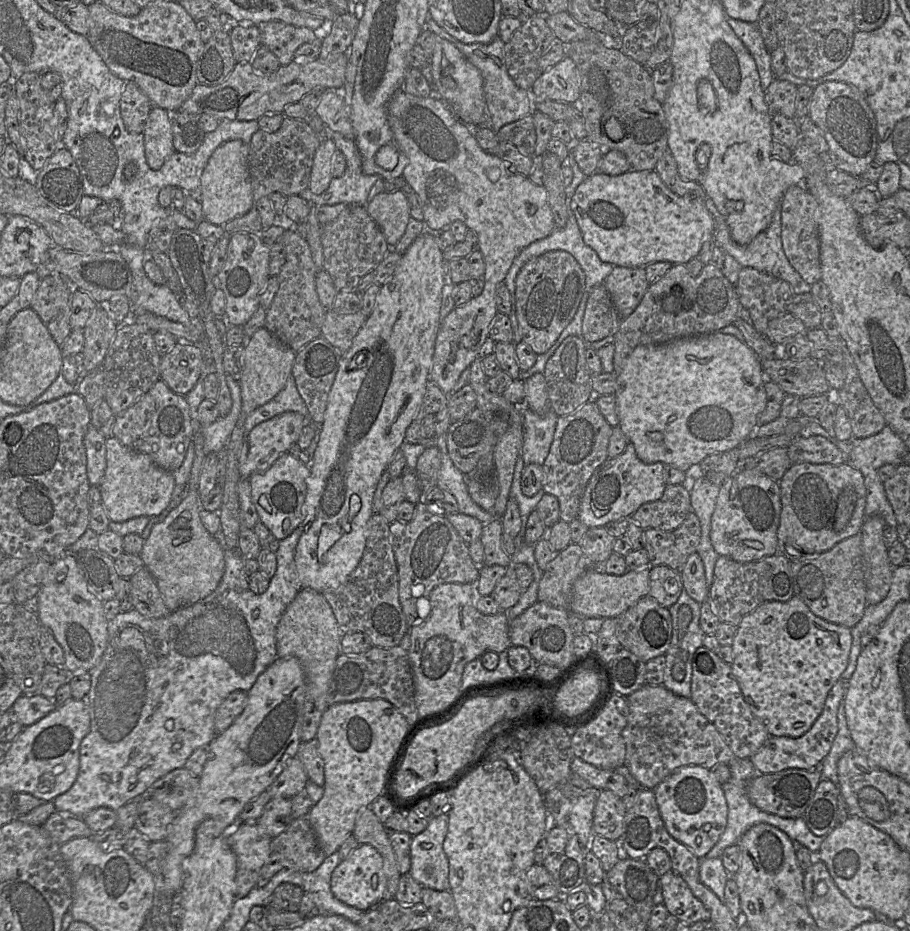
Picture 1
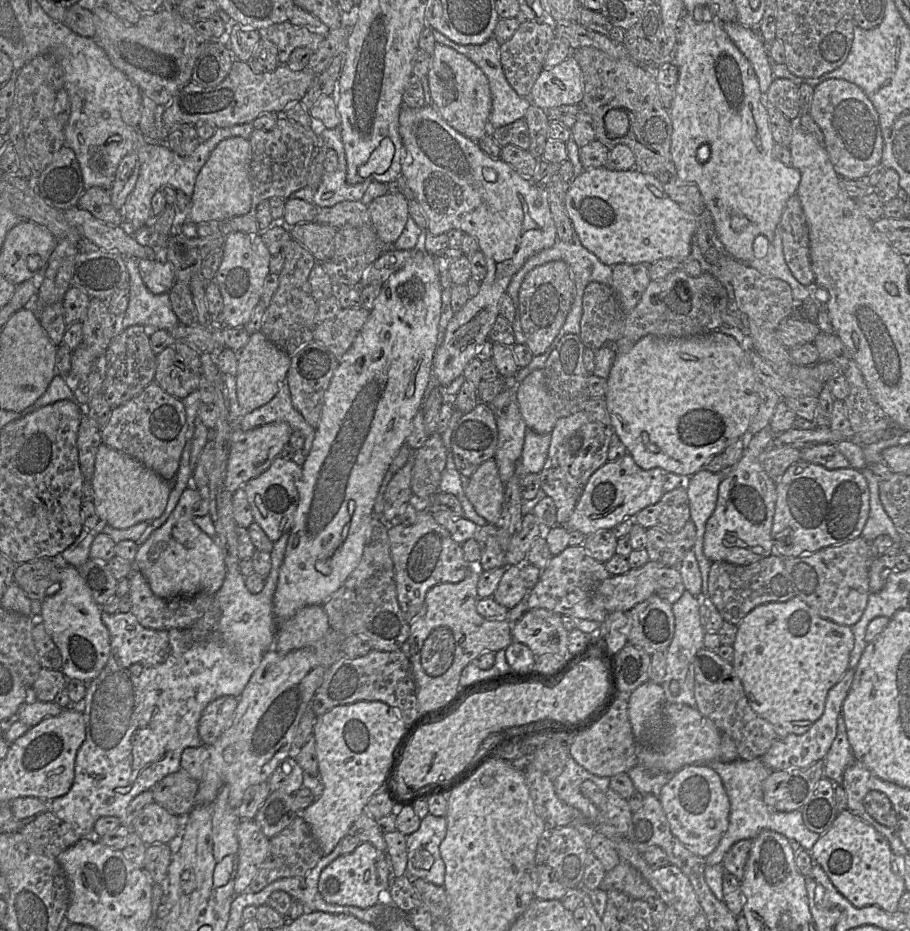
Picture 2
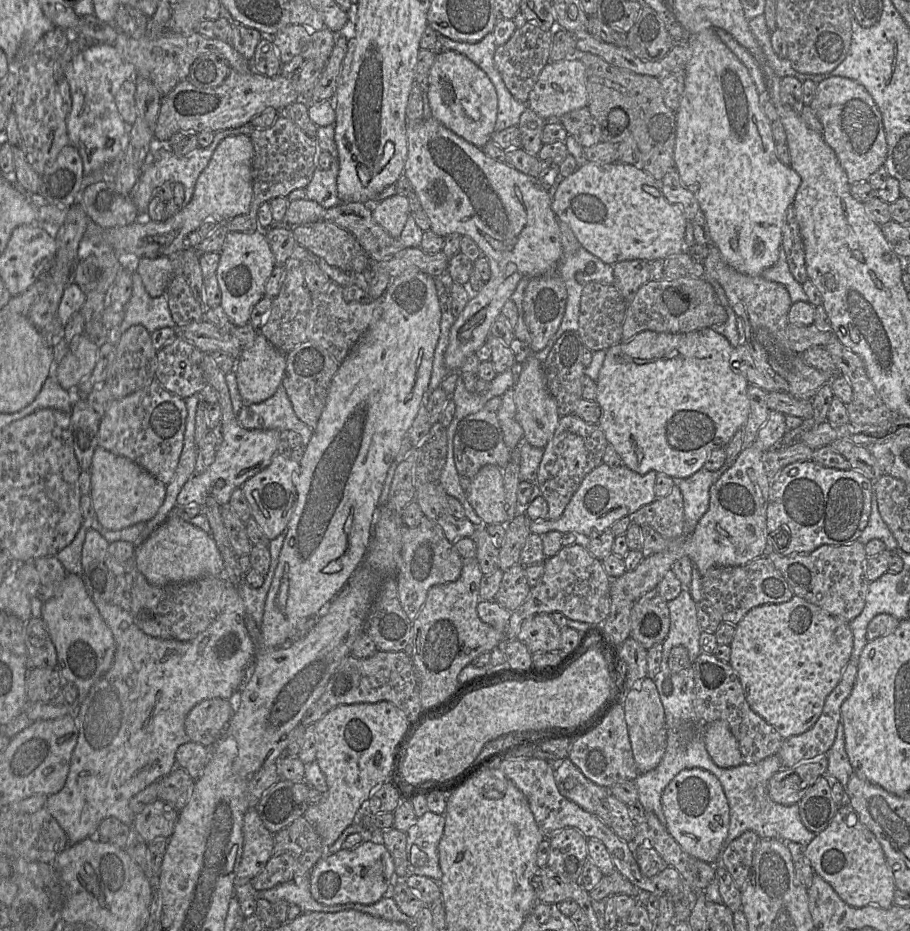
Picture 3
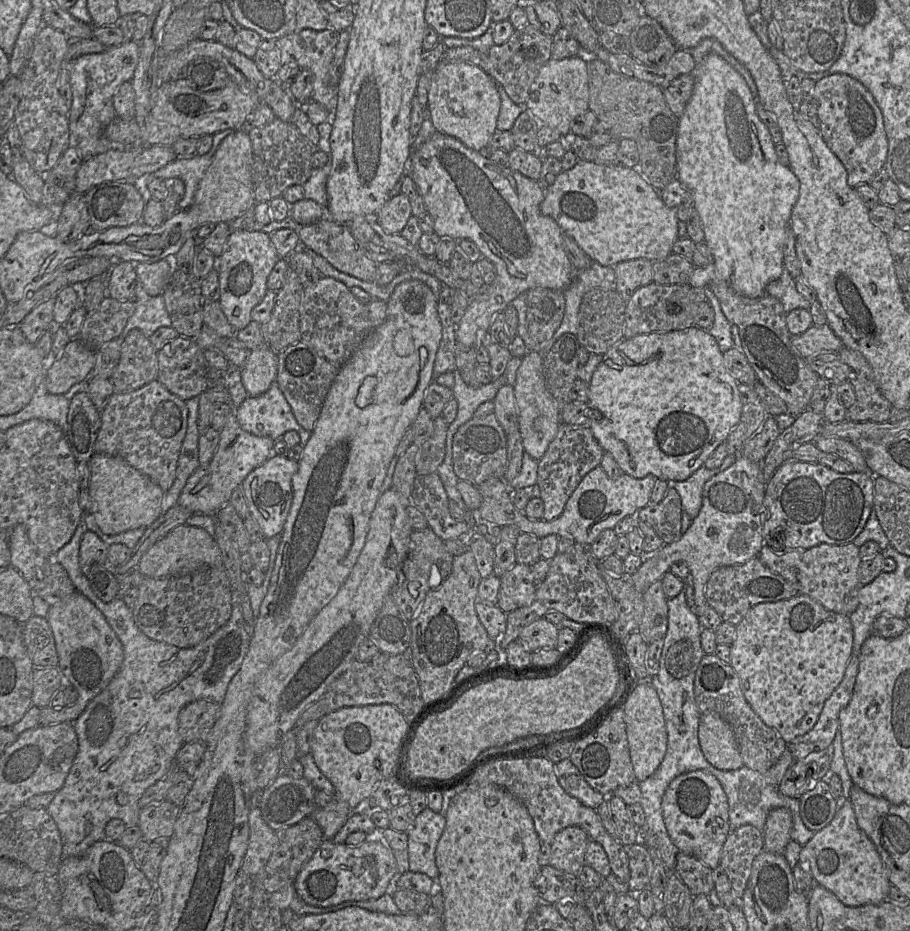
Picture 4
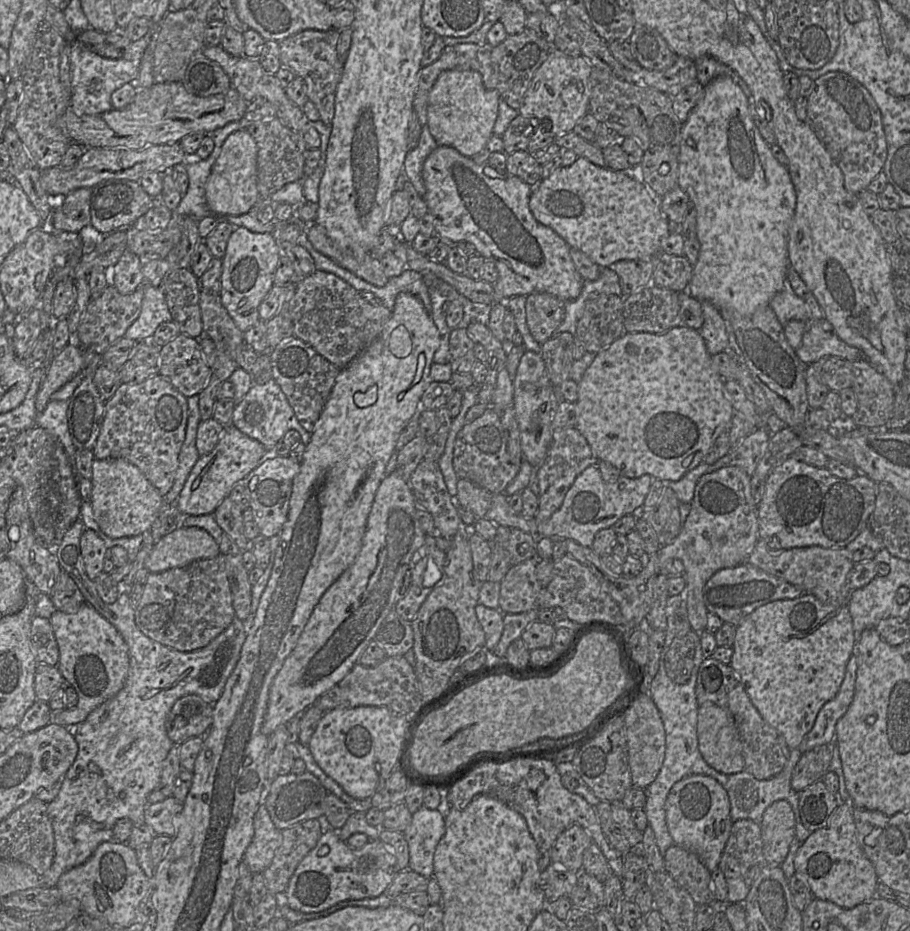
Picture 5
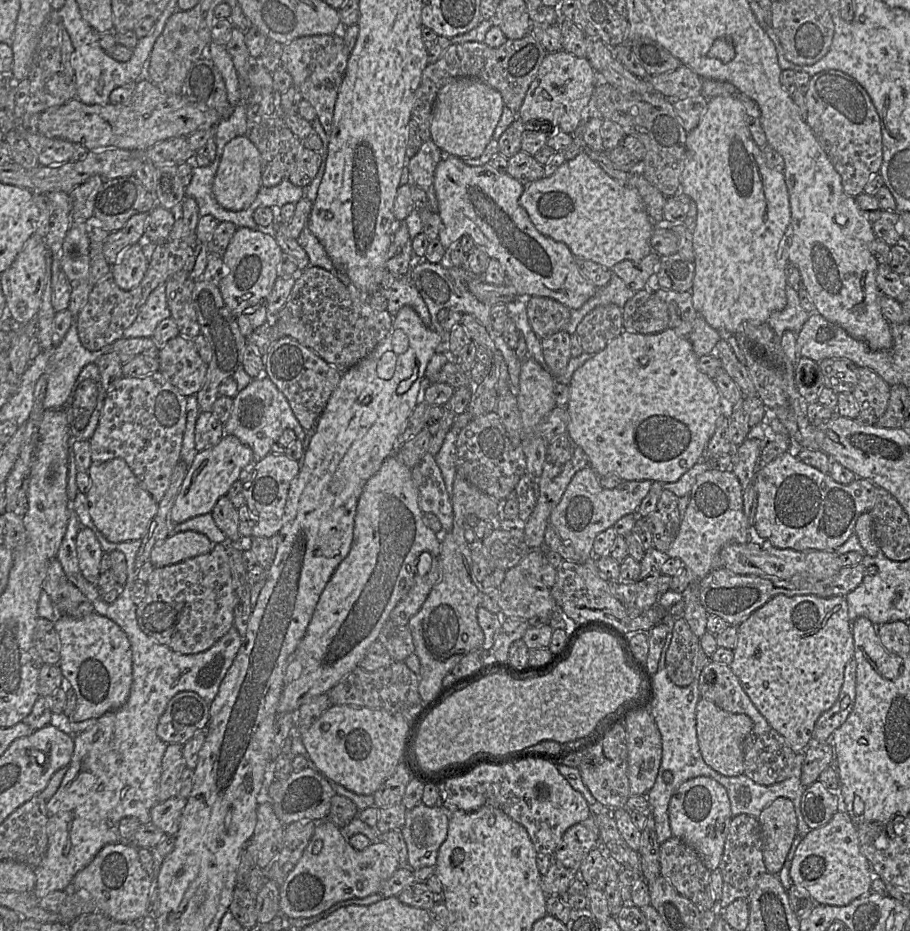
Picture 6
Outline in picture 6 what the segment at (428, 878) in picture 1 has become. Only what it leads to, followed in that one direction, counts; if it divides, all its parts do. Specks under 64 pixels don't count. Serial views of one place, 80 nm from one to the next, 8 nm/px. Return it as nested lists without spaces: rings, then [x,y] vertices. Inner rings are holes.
[[[420,802],[406,811],[401,833],[407,844],[410,869],[435,867],[438,850],[447,837],[449,819],[450,814],[442,805],[429,807]]]

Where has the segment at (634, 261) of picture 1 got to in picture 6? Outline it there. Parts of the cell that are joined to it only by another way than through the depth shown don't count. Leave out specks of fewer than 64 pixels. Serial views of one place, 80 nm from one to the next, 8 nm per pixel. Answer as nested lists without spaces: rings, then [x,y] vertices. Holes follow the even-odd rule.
[[[585,151],[579,153],[574,159],[566,160],[550,177],[543,177],[525,186],[525,190],[519,199],[520,205],[528,213],[536,229],[543,235],[552,238],[557,242],[566,244],[575,258],[590,260],[602,265],[607,269],[612,269],[617,263],[630,260],[641,261],[652,252],[650,240],[655,227],[655,223],[649,217],[645,205],[638,192],[612,177],[610,177],[596,162],[594,162]]]

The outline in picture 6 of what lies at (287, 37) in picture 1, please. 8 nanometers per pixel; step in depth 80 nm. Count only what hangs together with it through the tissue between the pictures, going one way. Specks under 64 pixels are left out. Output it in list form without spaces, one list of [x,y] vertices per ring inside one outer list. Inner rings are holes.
[[[341,33],[303,36],[283,45],[281,66],[293,78],[293,86],[315,109],[327,135],[330,135],[334,108],[345,75],[349,55]]]

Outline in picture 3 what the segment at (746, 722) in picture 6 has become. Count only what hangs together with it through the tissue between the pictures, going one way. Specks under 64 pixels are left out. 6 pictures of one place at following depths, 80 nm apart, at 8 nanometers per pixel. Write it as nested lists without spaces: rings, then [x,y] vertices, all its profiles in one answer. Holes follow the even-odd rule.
[[[716,720],[703,724],[703,741],[717,766],[732,768],[744,763],[738,742],[727,722]]]

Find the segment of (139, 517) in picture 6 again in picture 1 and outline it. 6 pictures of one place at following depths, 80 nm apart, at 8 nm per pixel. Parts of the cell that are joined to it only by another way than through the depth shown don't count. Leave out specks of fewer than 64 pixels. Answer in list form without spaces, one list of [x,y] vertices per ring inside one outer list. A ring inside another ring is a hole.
[[[114,436],[106,441],[107,467],[98,486],[107,515],[112,522],[124,522],[132,518],[155,517],[168,508],[176,485],[172,473],[159,467],[146,453],[133,450]]]

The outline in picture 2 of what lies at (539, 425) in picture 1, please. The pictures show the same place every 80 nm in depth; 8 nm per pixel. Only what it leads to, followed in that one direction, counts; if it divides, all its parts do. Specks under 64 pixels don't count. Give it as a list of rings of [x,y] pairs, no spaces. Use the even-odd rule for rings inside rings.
[[[531,429],[525,433],[524,445],[515,474],[519,478],[529,473],[539,474],[548,457],[552,434],[539,434]]]

